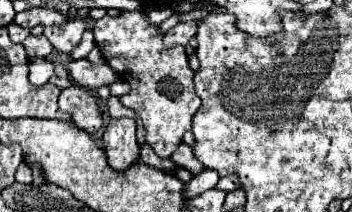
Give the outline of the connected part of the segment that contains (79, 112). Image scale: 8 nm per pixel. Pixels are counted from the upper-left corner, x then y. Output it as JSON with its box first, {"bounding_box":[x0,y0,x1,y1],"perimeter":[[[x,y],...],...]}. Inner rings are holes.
{"bounding_box":[60,86,102,134],"perimeter":[[[70,86],[60,94],[60,110],[72,114],[74,124],[88,132],[96,134],[102,128],[102,112],[98,106],[98,98],[92,90],[84,90],[80,86]]]}

